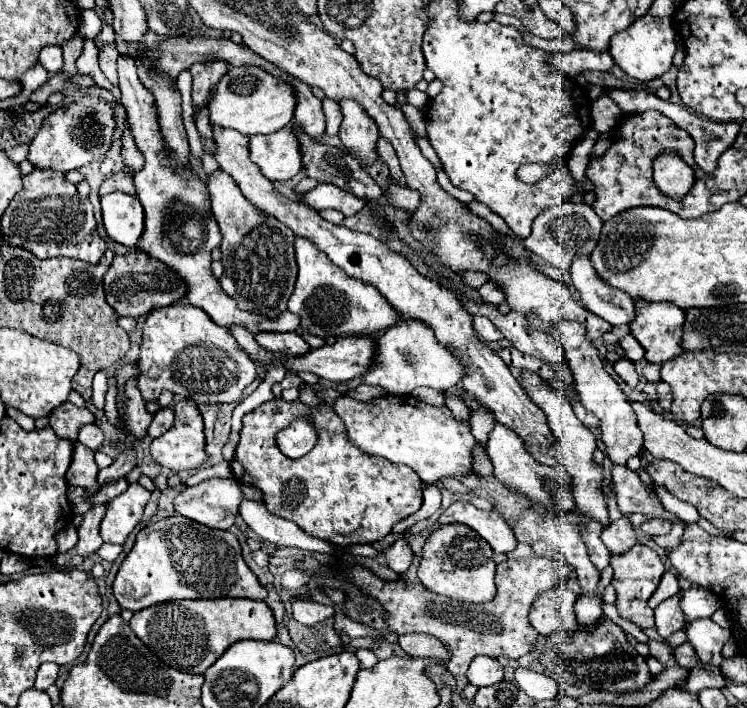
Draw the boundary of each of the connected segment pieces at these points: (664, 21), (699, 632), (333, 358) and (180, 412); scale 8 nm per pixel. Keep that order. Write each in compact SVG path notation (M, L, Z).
M649 14L635 20L623 34L617 34L615 40L611 40L609 52L613 56L613 62L631 78L639 82L649 82L659 78L663 72L671 68L673 56L677 52L675 48L675 32L671 28L669 18L653 18Z
M711 618L693 620L691 624L685 626L685 630L687 630L687 638L693 644L699 660L719 666L723 660L721 650L725 646L725 642L731 640L731 630L721 628Z
M369 336L341 338L333 346L321 346L297 356L297 360L285 360L289 372L313 372L319 378L331 382L343 382L361 376L375 354L375 342Z
M181 400L175 404L175 424L165 434L151 442L151 456L157 464L169 468L171 472L183 472L199 466L205 460L205 432L203 432L203 416L193 400Z

